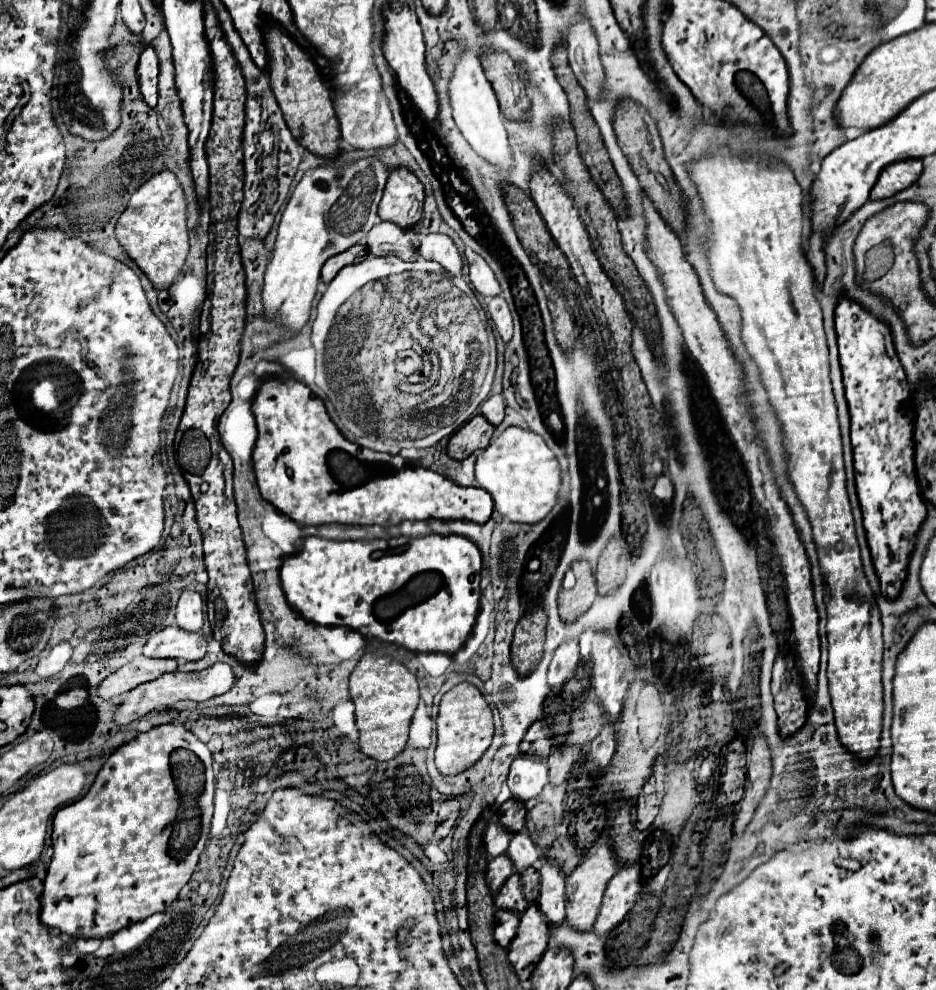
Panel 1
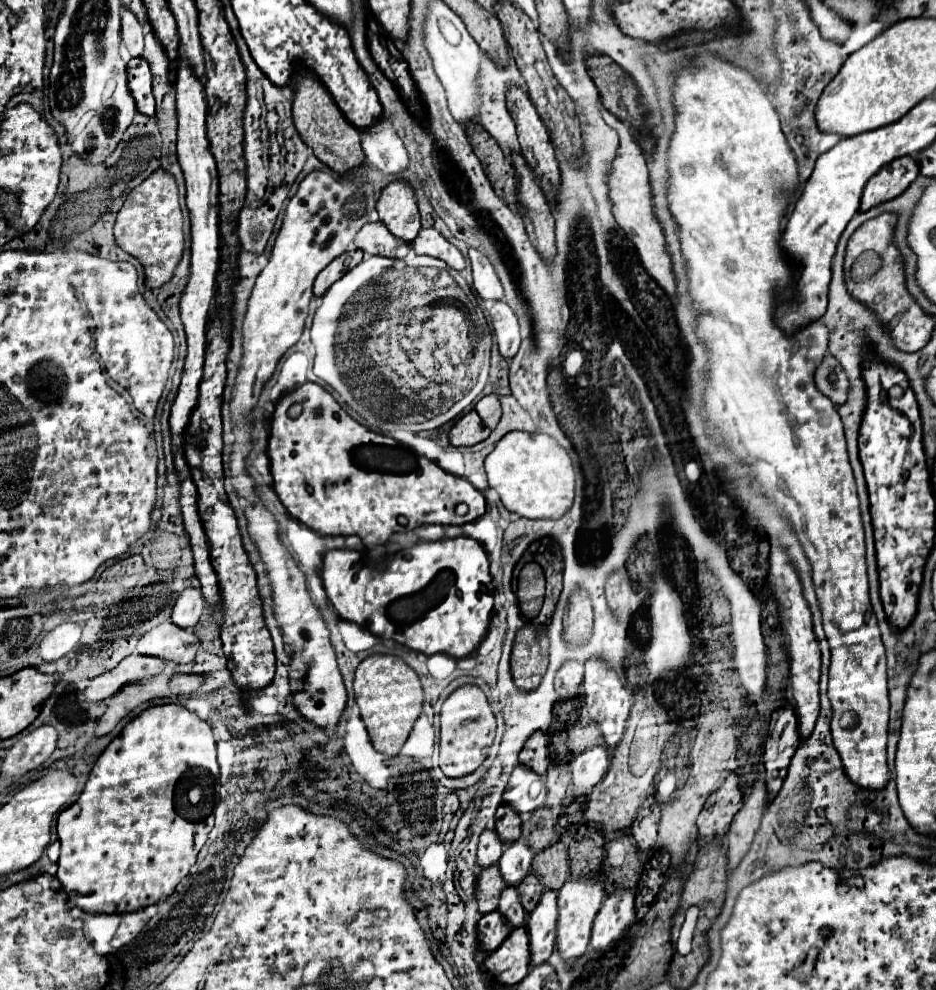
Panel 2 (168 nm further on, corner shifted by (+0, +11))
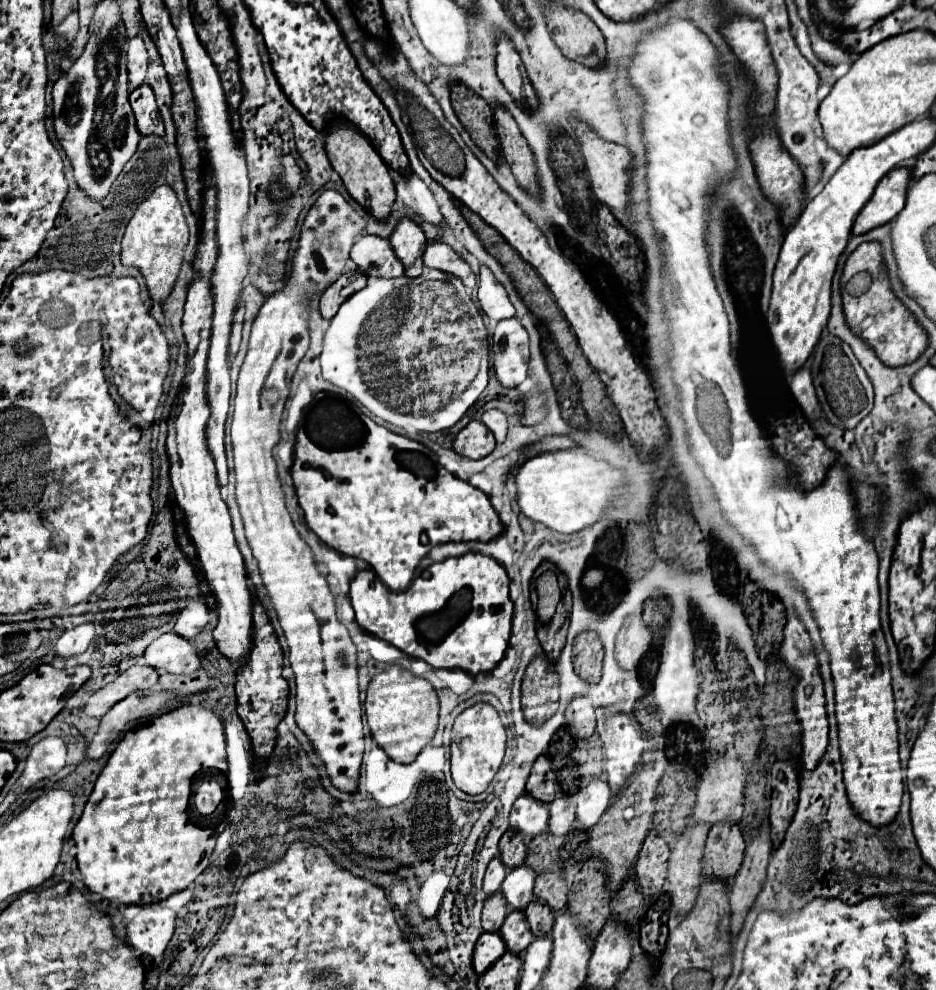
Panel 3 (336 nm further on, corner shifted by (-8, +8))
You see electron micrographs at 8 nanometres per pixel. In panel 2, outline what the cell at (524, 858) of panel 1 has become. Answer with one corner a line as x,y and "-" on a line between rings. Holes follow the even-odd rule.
519,839
507,847
507,851
503,853
503,857
499,861
499,871
501,871
501,877
507,887
519,885
531,873
533,855
535,853
529,849
529,845
523,839

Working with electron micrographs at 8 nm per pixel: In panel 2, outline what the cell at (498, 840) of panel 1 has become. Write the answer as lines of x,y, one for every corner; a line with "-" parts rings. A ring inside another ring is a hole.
485,831
479,839
479,853
477,853
477,865
479,867
491,867
497,865
501,859
501,853
505,851
505,843
499,841
495,831

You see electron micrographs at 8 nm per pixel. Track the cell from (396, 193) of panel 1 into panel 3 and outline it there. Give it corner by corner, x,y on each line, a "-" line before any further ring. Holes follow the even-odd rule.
405,216
399,220
389,240
397,258
405,266
405,274
411,278
419,276
423,272
423,252
427,248
427,238
421,226

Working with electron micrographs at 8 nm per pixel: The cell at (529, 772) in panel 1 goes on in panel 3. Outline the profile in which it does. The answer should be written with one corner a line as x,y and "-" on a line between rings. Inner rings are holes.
521,794
511,808
511,828
533,838
547,830
549,804
537,804
531,796

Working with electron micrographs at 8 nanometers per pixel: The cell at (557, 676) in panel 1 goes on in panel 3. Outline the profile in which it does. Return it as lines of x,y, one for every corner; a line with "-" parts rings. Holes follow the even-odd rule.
575,696
565,710
565,718
571,730
581,738
587,738
595,732
595,712
587,696

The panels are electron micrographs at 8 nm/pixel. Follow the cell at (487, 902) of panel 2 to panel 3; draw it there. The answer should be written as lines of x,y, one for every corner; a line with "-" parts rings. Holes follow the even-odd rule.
495,892
495,896
489,896
483,906
483,928
487,932
497,932
503,926
503,920
507,916
509,908
505,904
505,898

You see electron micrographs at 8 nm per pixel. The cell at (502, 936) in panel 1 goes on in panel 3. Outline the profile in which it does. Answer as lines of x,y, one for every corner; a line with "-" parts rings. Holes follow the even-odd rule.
483,932
477,940
475,954
473,954
475,972
483,974
503,954
505,954
505,942
501,940
501,934
499,932

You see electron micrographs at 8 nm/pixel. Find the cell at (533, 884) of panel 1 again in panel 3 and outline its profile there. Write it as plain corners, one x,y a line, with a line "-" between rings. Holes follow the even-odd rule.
533,900
533,902
525,908
525,918
527,918
531,930
535,932
535,936
541,936
541,934
545,934
545,932
551,932
555,912
549,910
549,908
543,908
543,904
541,904
539,900

